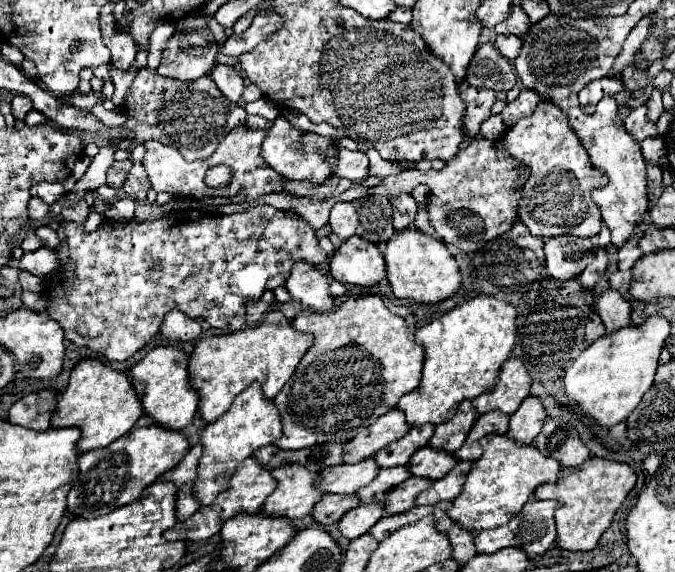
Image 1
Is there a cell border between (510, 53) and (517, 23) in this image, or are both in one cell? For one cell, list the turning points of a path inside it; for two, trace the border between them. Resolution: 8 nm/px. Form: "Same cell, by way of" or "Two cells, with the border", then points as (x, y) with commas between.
Two cells, with the border (498, 34), (505, 36), (515, 35), (517, 37), (522, 38)

